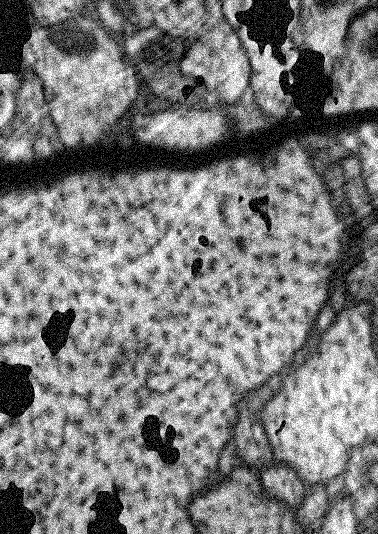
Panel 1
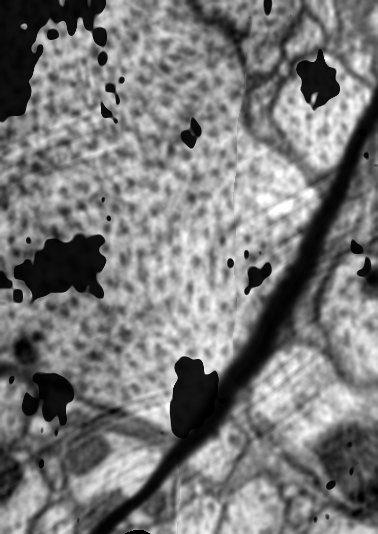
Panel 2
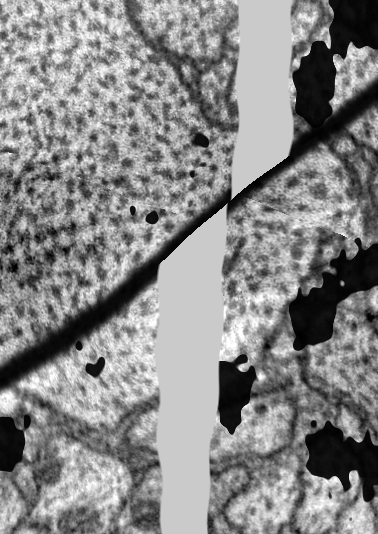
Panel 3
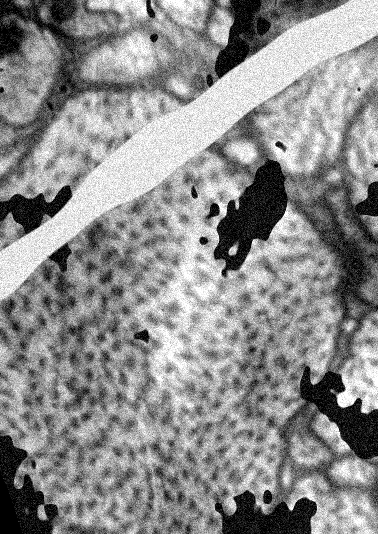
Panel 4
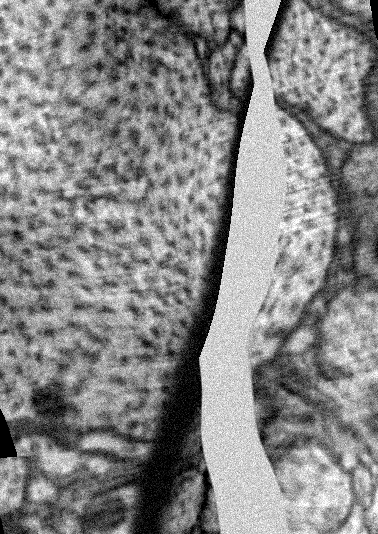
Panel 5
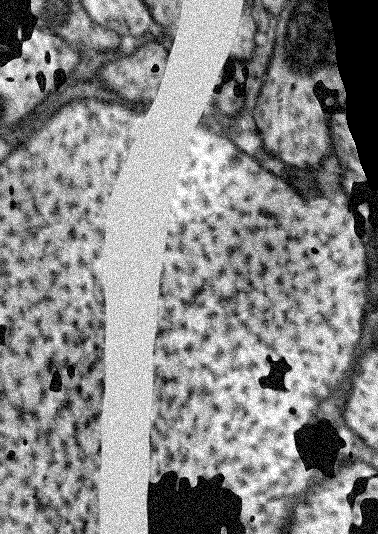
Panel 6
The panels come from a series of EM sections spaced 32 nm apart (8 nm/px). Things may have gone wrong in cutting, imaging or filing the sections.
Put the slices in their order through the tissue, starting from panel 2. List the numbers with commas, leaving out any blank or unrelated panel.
2, 6, 5, 3, 4, 1

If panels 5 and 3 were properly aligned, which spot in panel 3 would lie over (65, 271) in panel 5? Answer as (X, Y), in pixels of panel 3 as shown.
(6, 265)

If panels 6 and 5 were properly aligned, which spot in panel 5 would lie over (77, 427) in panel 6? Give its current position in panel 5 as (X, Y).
(15, 172)

